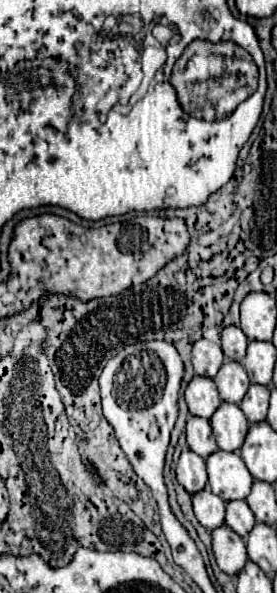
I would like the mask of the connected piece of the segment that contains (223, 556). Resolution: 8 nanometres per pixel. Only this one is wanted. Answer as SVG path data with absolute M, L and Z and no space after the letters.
M227 525L213 531L213 555L219 569L231 577L237 577L249 561L245 541Z

